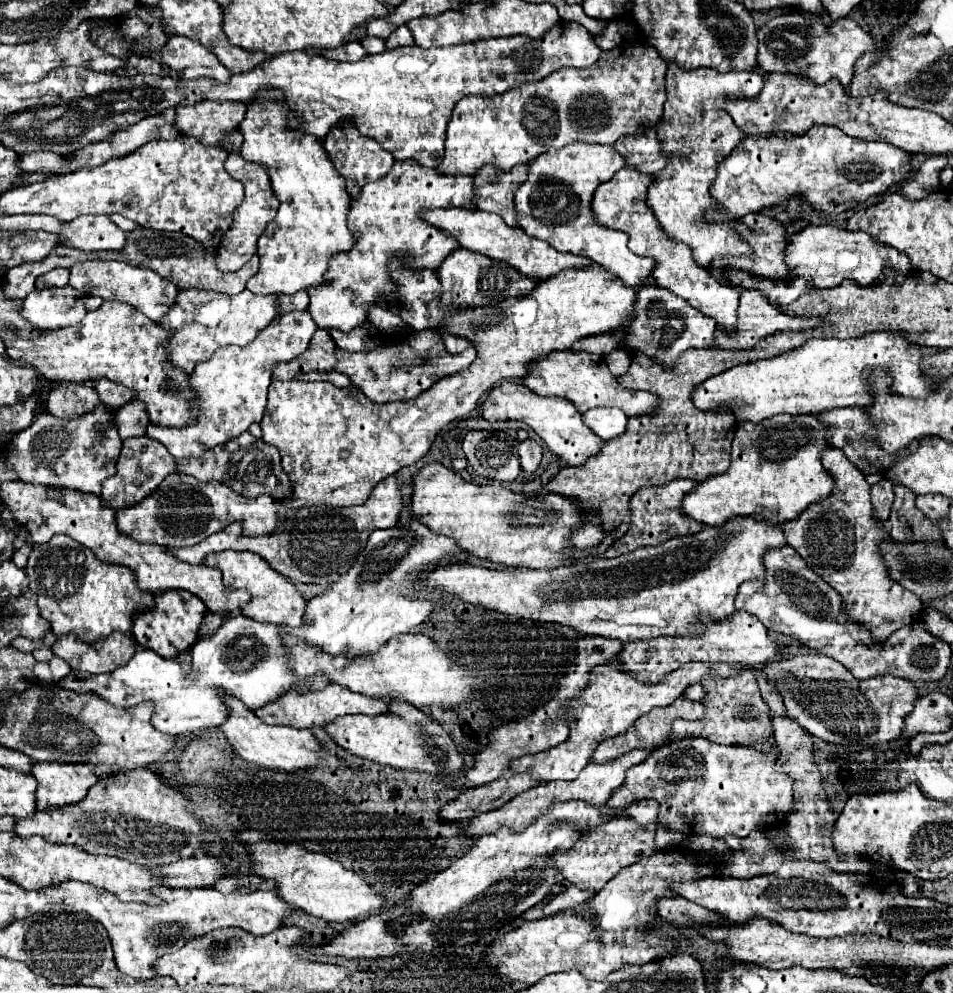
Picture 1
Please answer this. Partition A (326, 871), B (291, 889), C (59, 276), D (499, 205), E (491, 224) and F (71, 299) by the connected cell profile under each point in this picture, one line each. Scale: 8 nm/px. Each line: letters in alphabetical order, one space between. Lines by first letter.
A B
C
D
E
F

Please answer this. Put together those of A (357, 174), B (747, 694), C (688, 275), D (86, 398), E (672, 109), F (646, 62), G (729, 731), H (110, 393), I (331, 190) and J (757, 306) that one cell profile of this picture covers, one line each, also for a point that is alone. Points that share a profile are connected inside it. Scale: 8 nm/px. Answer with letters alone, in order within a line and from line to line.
A
B G
C
D
E
F
H
I
J

